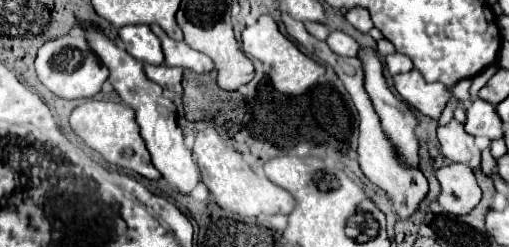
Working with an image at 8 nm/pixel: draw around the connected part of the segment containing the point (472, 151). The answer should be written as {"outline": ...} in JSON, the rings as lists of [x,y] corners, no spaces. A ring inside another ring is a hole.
{"outline":[[[451,119],[447,125],[437,127],[437,137],[441,143],[441,153],[457,163],[467,163],[471,169],[479,167],[481,151],[475,145],[475,137],[467,135],[463,123]]]}

